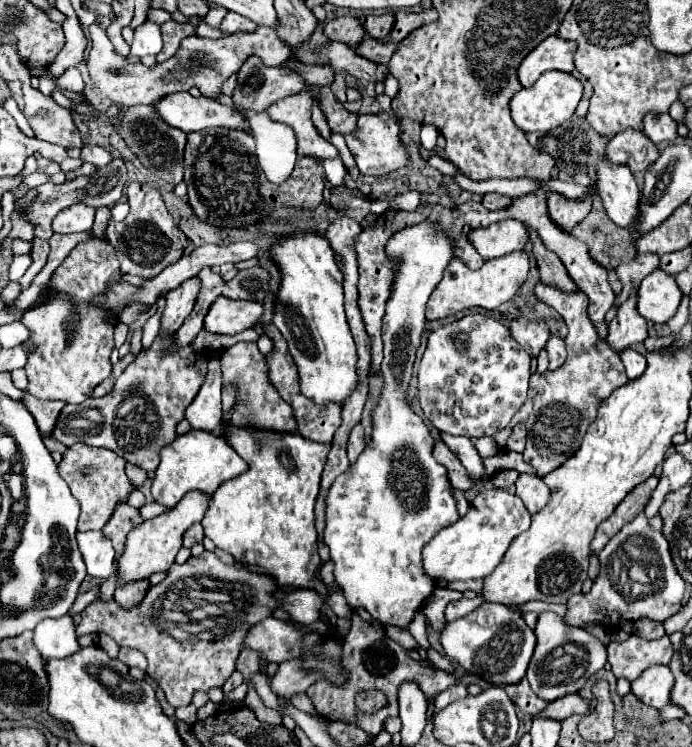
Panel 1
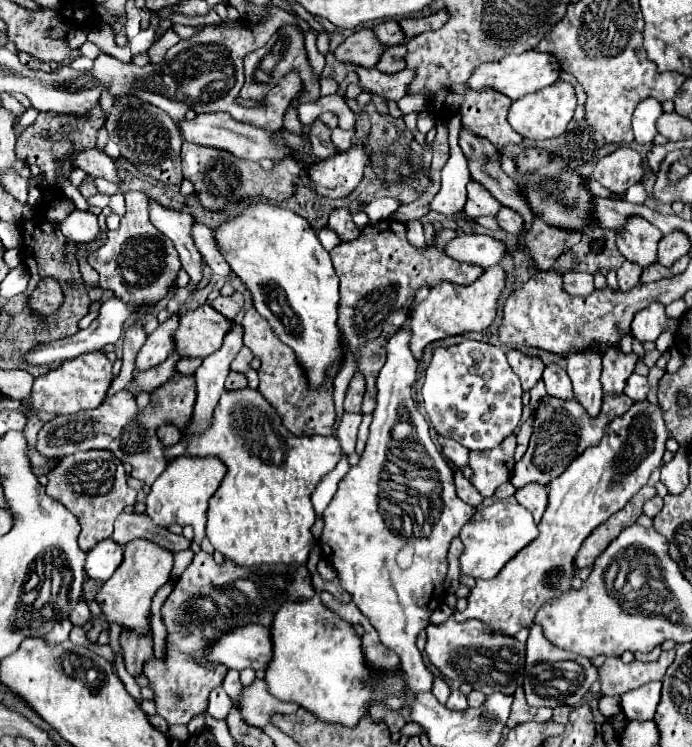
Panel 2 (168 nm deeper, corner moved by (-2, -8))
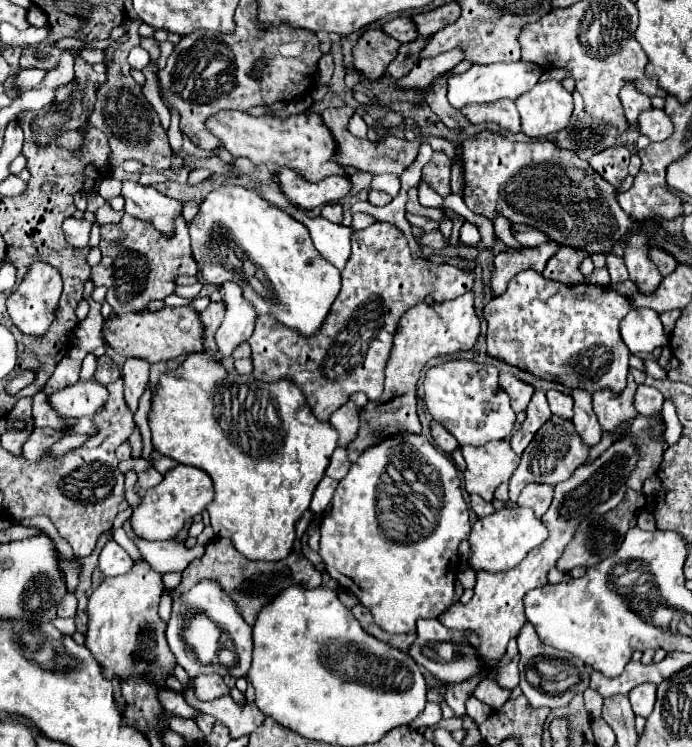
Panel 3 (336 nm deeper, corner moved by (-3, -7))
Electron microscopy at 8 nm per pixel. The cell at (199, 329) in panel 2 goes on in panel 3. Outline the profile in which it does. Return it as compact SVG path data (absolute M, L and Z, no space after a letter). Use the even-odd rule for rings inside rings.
M164 307L160 311L138 311L126 315L114 315L104 319L102 327L104 341L122 357L136 357L148 363L176 359L192 351L204 351L202 327L194 307Z

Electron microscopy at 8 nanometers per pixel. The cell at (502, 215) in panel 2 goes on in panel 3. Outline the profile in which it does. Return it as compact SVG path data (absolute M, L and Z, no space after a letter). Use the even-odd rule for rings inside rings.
M524 225L514 233L514 237L522 247L538 247L538 245L550 241L542 231L536 231L534 227L524 227Z

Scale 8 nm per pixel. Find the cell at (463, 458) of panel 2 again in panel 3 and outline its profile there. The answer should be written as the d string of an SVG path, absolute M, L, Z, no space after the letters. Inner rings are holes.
M432 421L432 425L430 425L430 433L432 433L432 437L434 437L434 443L444 451L444 453L452 453L456 447L458 447L458 443L456 443L456 439L438 423L438 421Z

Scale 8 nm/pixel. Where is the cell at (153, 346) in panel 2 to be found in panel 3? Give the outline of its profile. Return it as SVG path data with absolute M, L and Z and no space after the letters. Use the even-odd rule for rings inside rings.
M126 359L122 367L124 399L132 413L138 411L138 399L148 383L148 371L150 371L150 363L144 363L144 359Z

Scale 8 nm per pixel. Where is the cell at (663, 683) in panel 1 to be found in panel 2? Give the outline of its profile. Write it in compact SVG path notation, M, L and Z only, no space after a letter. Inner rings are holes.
M651 682L643 688L637 688L635 692L627 692L621 696L621 700L627 720L653 720L657 704L661 700L661 682Z

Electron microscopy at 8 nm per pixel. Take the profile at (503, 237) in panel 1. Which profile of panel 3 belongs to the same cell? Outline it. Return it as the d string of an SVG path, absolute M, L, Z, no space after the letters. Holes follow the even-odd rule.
M428 231L428 233L422 233L420 237L416 237L416 241L424 247L446 247L448 241L442 237L440 231Z

